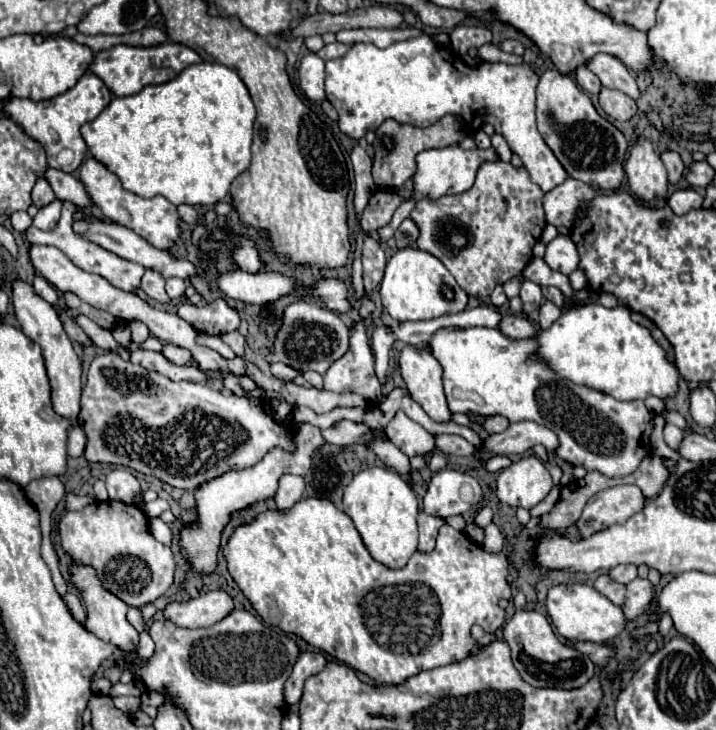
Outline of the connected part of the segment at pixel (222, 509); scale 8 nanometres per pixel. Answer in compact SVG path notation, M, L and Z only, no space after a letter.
M292 417L284 421L284 425L292 431L292 437L296 437L296 453L284 453L282 449L272 449L260 463L256 463L252 469L244 471L232 471L226 473L224 477L218 477L216 481L210 481L208 485L202 485L196 491L196 503L198 503L198 523L194 527L184 527L182 529L182 549L192 563L202 573L212 573L216 569L216 555L220 549L220 533L224 525L230 519L230 513L244 509L246 505L260 501L260 499L270 499L274 497L278 489L278 479L284 473L294 473L294 475L306 475L312 463L312 451L324 445L324 439L320 435L320 429L314 425L296 425Z

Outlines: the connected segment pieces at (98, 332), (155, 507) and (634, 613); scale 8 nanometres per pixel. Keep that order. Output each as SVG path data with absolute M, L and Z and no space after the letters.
M78 315L78 317L74 317L74 321L76 321L76 325L80 325L80 327L84 329L84 333L86 333L88 337L92 337L92 341L94 341L98 347L102 347L102 349L114 349L114 351L118 351L120 357L124 357L124 359L130 357L130 351L128 351L126 347L120 347L120 345L114 341L114 337L112 337L112 333L110 333L108 329L102 329L100 325L96 325L96 323L94 323L92 319L88 319L86 315Z
M156 499L156 501L152 501L152 503L146 503L146 515L148 515L150 519L152 519L152 517L158 517L158 515L162 515L168 507L170 507L168 501Z
M636 577L632 583L628 583L628 591L626 591L626 603L622 607L626 619L636 619L638 615L644 613L644 609L652 603L654 597L654 587L648 579L640 579Z

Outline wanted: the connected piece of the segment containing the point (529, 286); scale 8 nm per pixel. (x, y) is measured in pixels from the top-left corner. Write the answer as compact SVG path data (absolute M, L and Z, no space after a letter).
M524 281L522 289L520 289L520 299L522 299L522 309L524 313L530 313L534 309L538 309L542 305L542 293L540 293L540 285L532 283L532 281Z

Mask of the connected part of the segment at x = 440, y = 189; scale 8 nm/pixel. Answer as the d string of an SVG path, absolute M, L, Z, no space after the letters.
M450 145L450 147L442 147L442 149L428 149L428 151L422 151L416 155L416 173L412 177L414 181L414 187L412 187L412 195L410 199L404 199L400 203L400 207L396 209L392 221L386 225L386 227L380 227L378 229L378 237L380 237L380 243L386 243L394 231L398 229L398 225L410 215L410 211L414 209L414 205L424 199L424 197L430 197L430 199L440 199L444 195L456 195L456 193L464 193L472 187L474 183L474 177L476 177L476 171L478 167L484 163L484 161L494 161L498 159L496 151L490 147L490 149L462 149L458 145Z

